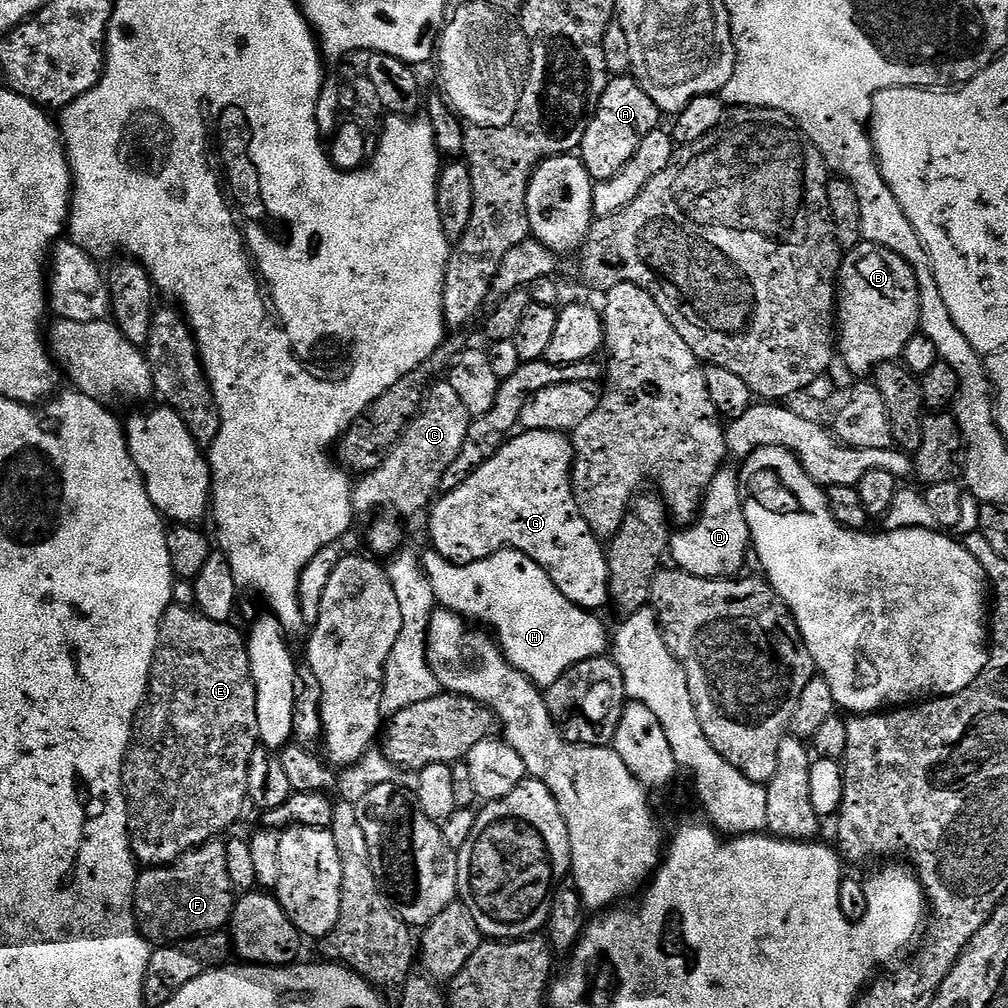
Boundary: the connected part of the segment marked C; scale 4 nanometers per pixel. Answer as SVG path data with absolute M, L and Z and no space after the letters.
M435 384L427 389L424 407L408 423L407 430L389 451L387 458L373 472L359 477L352 494L357 513L394 508L401 512L398 513L401 517L412 516L424 507L425 511L433 503L442 476L446 470L450 470L450 462L462 454L462 442L466 442L466 434L474 419L466 410L466 402L461 398L460 391L453 384Z

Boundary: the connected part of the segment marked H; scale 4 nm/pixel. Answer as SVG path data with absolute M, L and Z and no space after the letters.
M506 547L473 564L452 564L435 550L428 550L423 553L422 559L437 601L469 622L481 620L482 623L489 624L484 626L494 633L506 659L519 672L531 678L533 685L541 690L547 690L554 682L558 682L558 678L562 678L562 674L566 674L570 666L586 662L595 656L604 656L609 651L610 632L604 629L603 622L596 617L599 615L570 602L566 594L562 594L562 590L554 586L547 570L525 552Z

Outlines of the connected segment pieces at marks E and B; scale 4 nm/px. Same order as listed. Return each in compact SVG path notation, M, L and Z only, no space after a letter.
M173 603L171 608L166 610L166 614L160 619L160 645L156 651L156 657L152 663L152 673L148 679L148 694L144 697L144 702L140 706L135 724L132 725L132 745L128 747L128 759L124 765L124 783L126 785L126 795L128 797L128 814L130 817L130 835L132 837L132 852L135 853L137 861L144 866L159 866L162 864L172 864L178 858L182 858L187 852L192 852L196 848L202 847L206 842L223 837L224 831L239 818L244 812L244 803L249 803L248 779L250 778L250 758L254 754L254 750L260 744L260 731L258 730L258 698L256 697L256 680L252 677L252 657L248 654L248 646L245 637L240 637L240 632L236 628L232 628L231 623L223 624L216 622L214 618L208 618L206 614L202 614L195 607Z
M860 242L860 245L851 253L845 255L844 263L840 265L840 279L838 281L838 352L847 362L849 369L857 377L864 378L875 373L876 367L884 364L887 360L899 361L903 357L907 344L916 333L920 332L920 277L917 276L915 268L899 256L893 248L886 244L873 244L871 242Z

